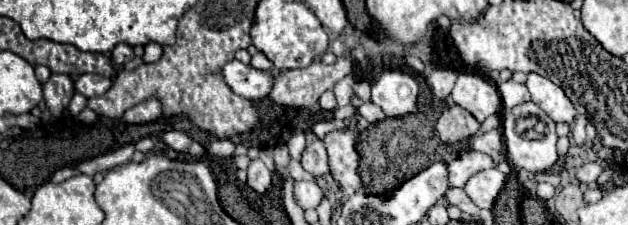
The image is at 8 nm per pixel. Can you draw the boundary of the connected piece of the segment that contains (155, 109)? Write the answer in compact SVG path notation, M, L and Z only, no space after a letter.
M150 98L146 102L136 104L128 112L124 112L122 120L128 124L146 124L146 122L158 120L160 116L162 116L162 102L158 98Z

